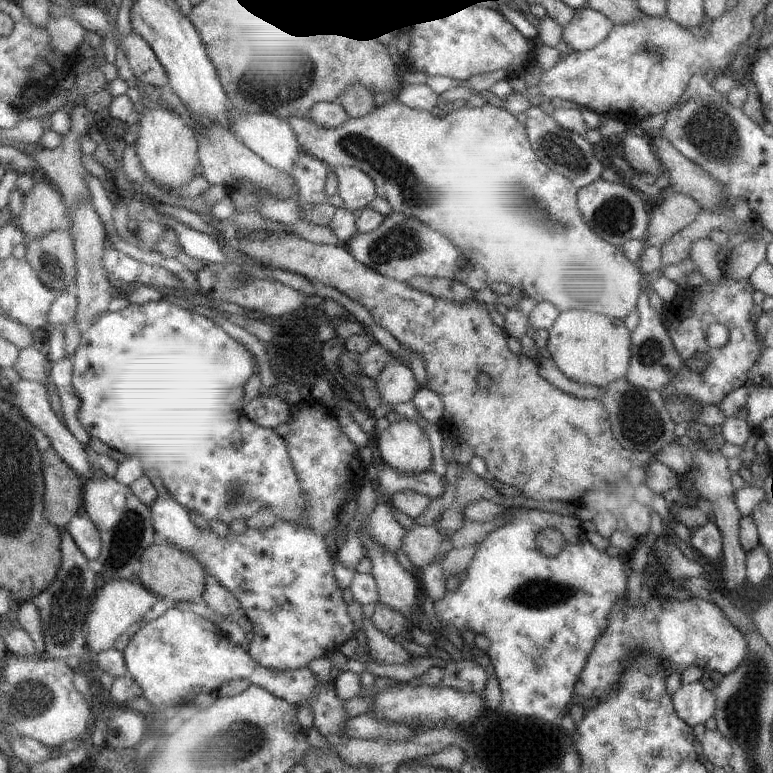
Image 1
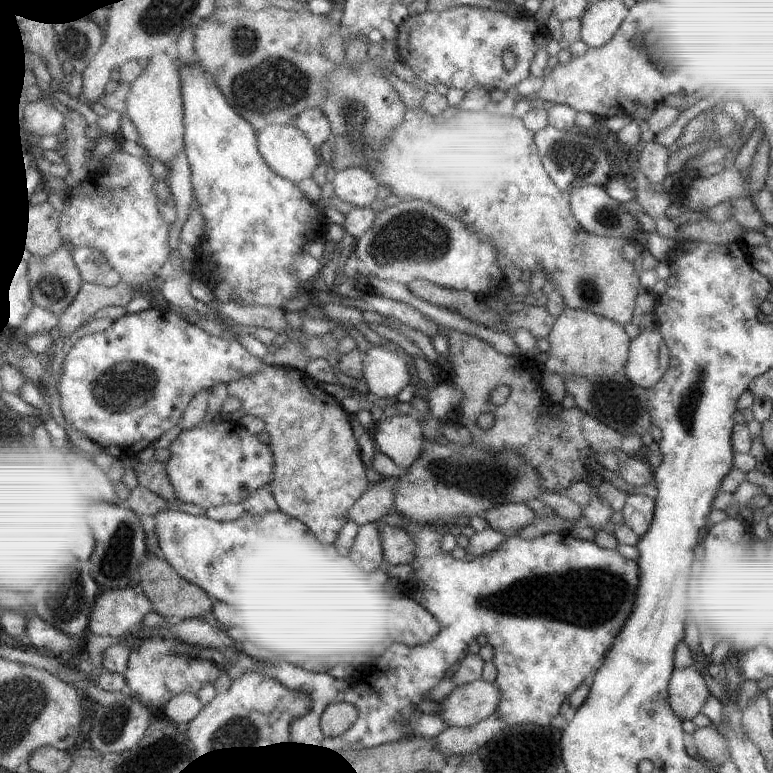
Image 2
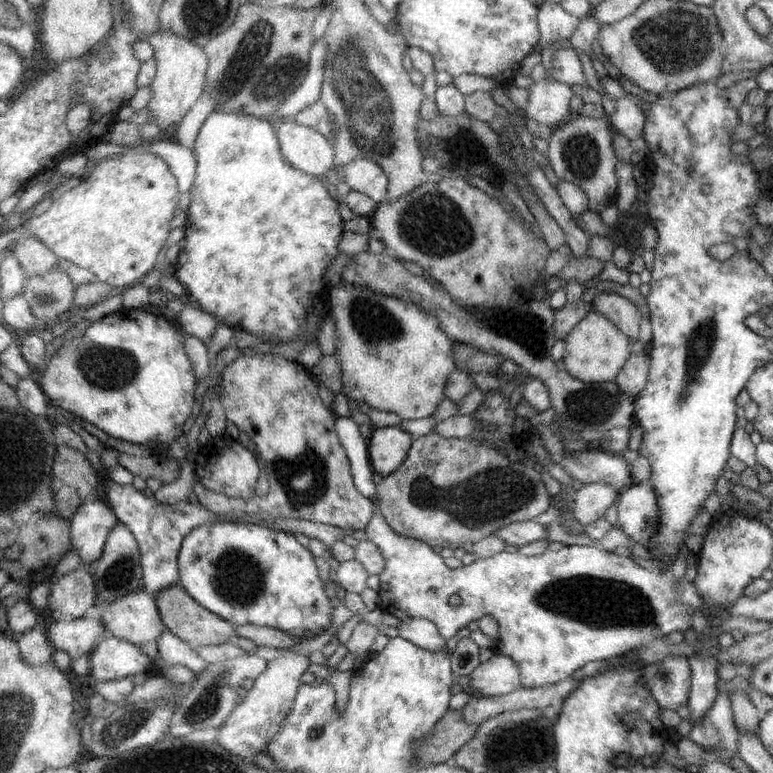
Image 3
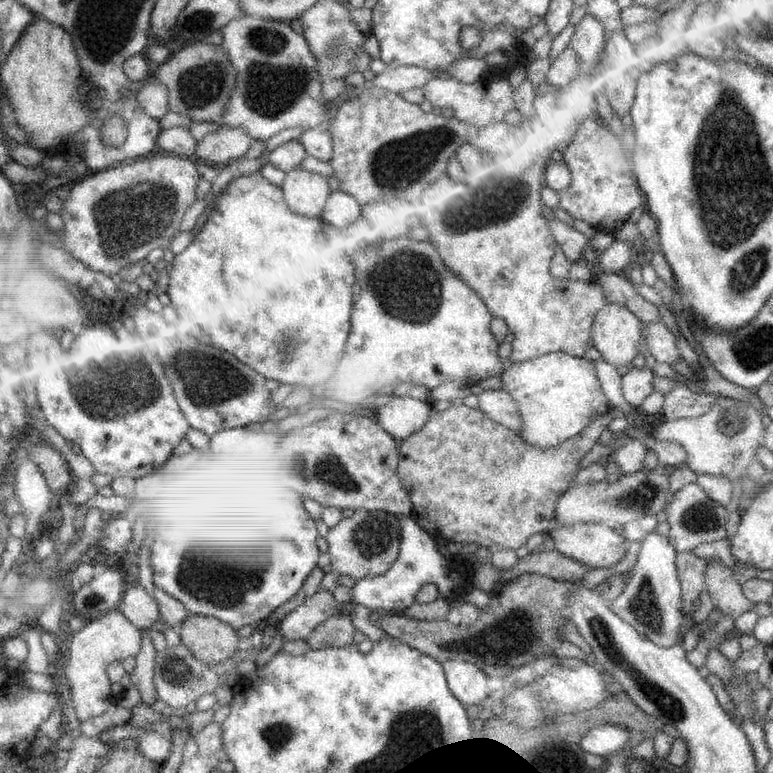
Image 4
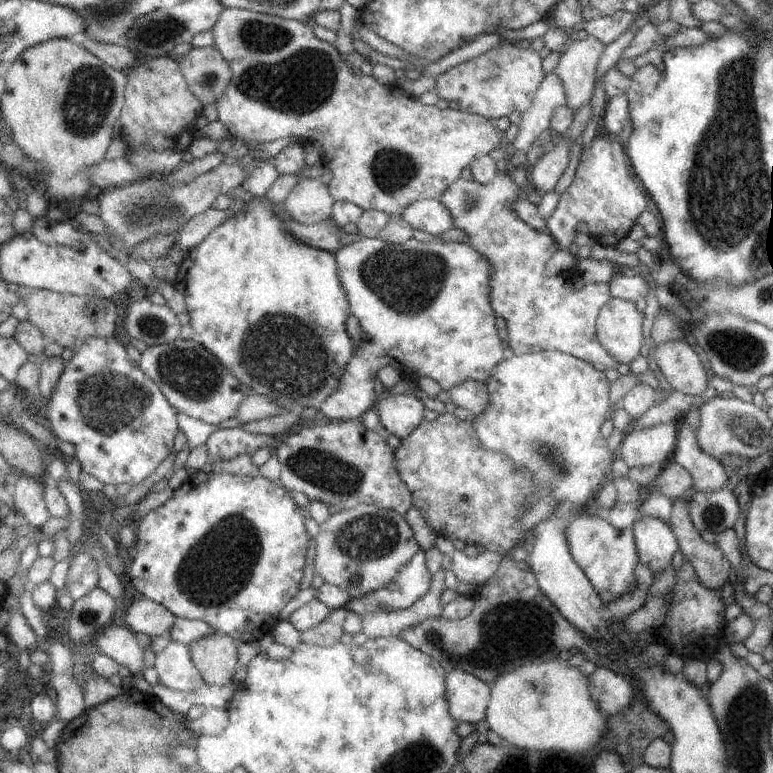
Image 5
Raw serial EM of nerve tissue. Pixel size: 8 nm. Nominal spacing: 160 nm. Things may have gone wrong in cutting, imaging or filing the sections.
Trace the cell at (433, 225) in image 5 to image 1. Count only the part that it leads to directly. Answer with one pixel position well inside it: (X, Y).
(357, 189)

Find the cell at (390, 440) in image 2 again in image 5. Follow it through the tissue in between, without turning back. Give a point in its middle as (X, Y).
(401, 415)

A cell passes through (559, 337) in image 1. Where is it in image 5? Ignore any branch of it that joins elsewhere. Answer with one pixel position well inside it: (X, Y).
(619, 328)

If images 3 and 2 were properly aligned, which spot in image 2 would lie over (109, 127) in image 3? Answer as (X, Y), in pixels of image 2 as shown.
(95, 118)

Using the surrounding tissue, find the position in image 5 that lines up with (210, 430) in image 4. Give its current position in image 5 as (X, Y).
(205, 433)

